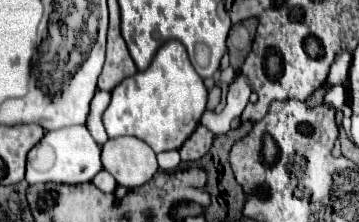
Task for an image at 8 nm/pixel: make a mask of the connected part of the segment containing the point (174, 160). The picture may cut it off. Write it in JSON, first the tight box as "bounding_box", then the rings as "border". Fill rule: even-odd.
{"bounding_box":[157,150,180,170],"border":[[[171,150],[157,154],[157,162],[162,170],[174,170],[180,164],[180,154],[178,150]]]}

